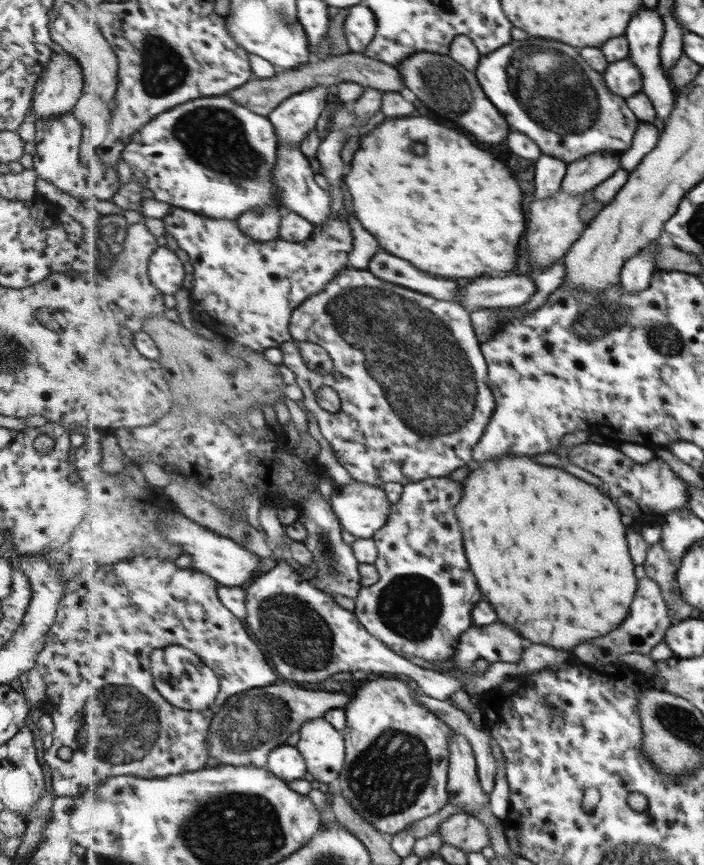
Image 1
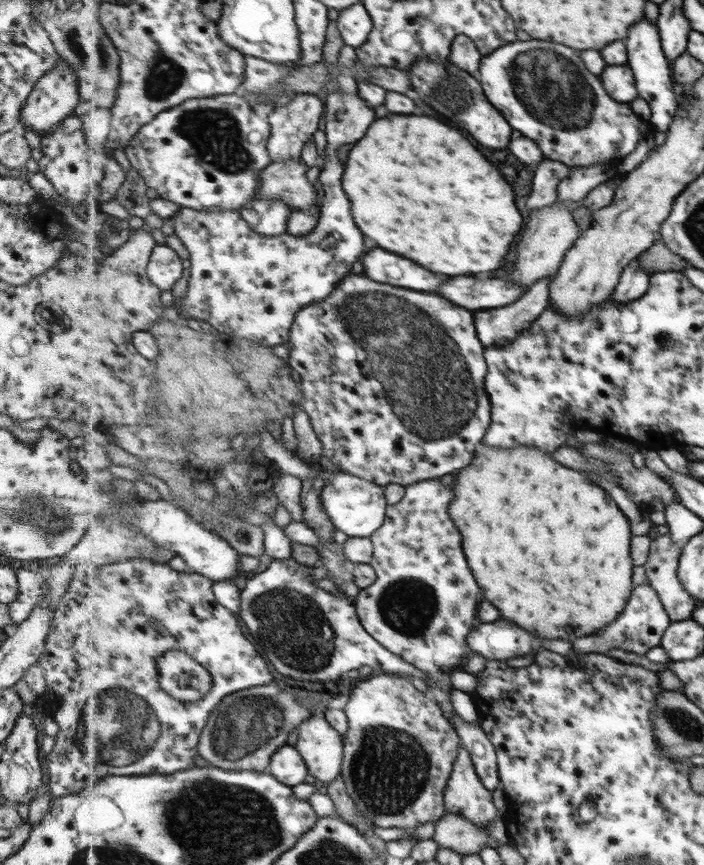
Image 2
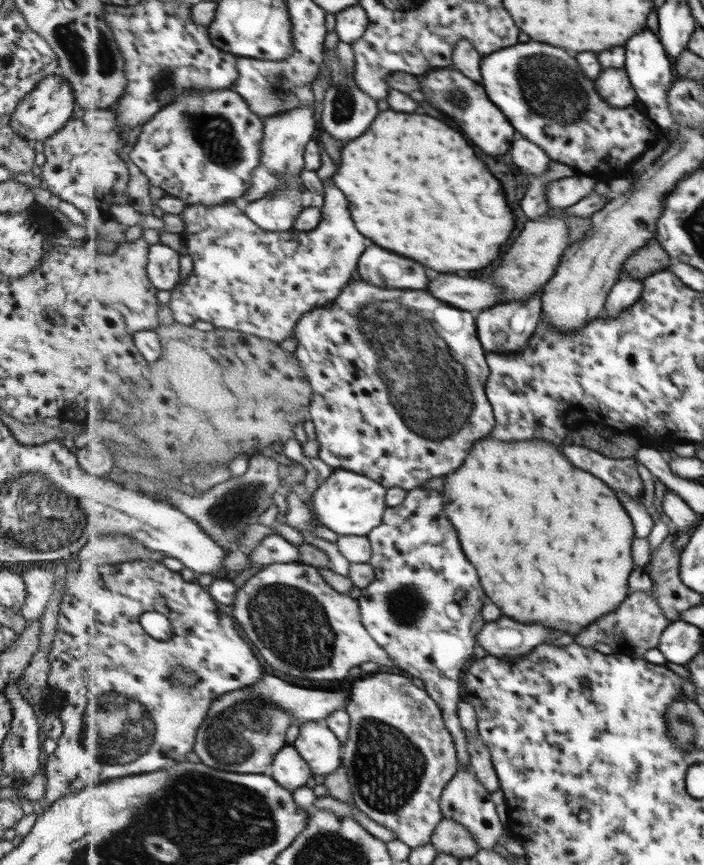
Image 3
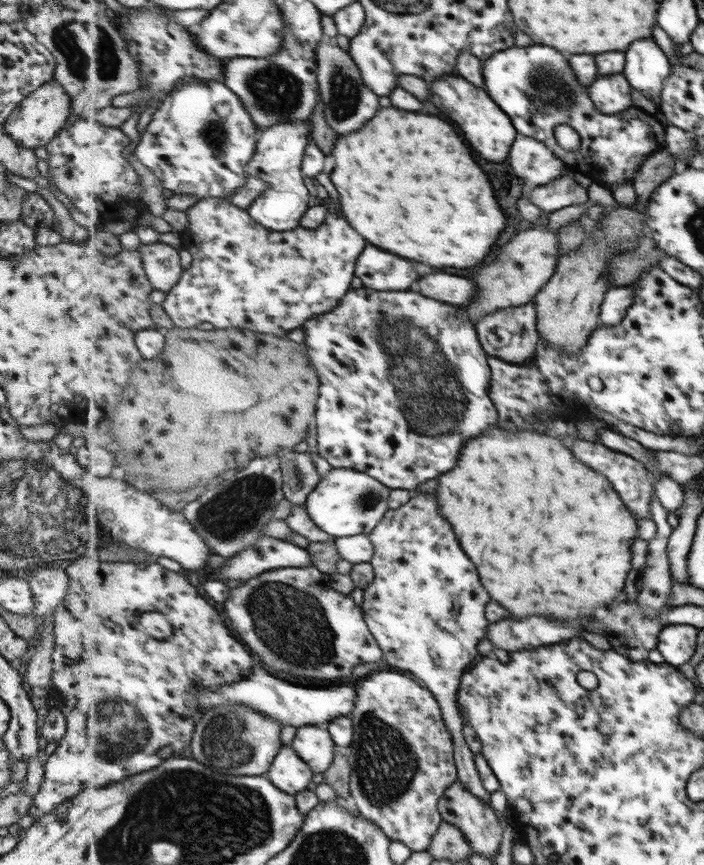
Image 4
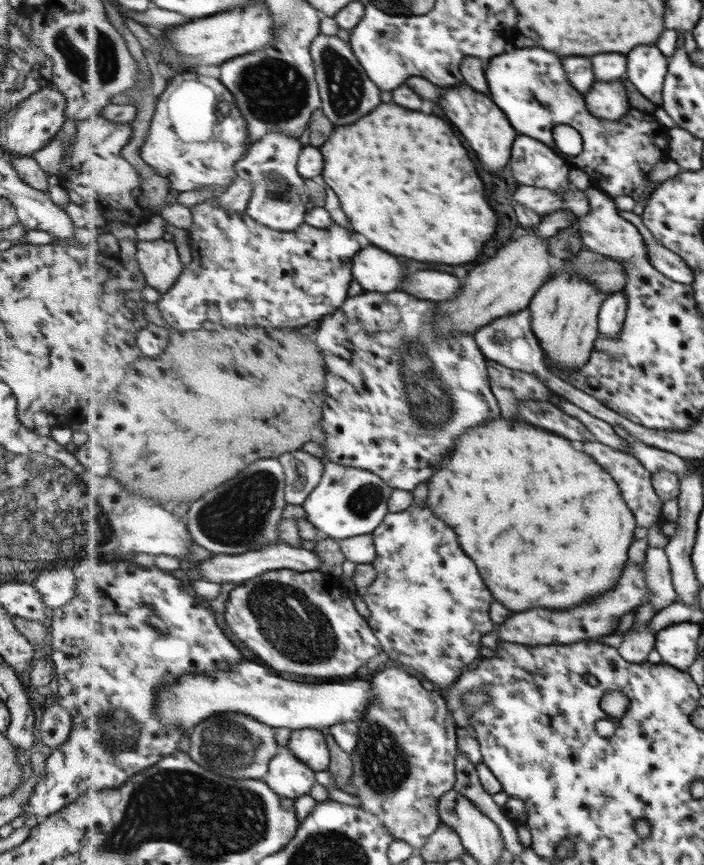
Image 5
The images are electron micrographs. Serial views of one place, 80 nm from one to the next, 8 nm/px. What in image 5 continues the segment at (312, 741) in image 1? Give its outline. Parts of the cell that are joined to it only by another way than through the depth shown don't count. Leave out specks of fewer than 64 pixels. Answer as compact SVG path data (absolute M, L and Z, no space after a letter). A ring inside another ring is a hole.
M315 729L295 730L291 734L291 741L287 746L294 755L297 755L300 761L308 764L315 772L329 770L332 761L330 747L325 738L325 731Z

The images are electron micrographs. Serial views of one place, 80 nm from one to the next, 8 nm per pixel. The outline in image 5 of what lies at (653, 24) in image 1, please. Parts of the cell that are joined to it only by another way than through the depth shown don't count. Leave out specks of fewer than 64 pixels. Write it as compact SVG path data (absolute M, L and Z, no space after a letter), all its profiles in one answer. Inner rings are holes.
M637 46L629 52L628 80L657 107L664 101L664 82L670 60L657 46Z

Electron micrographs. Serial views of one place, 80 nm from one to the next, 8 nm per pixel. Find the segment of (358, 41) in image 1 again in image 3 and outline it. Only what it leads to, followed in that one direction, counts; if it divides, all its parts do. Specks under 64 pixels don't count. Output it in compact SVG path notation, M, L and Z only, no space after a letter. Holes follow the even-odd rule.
M360 4L351 6L335 15L336 34L340 40L352 45L365 34L370 23L367 11Z

